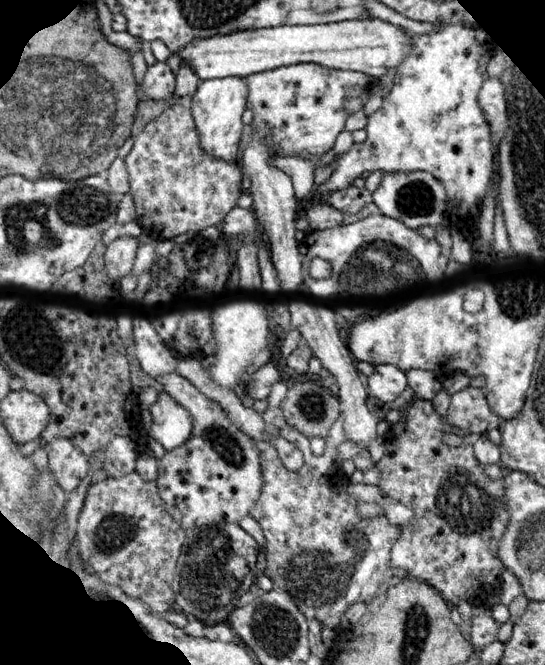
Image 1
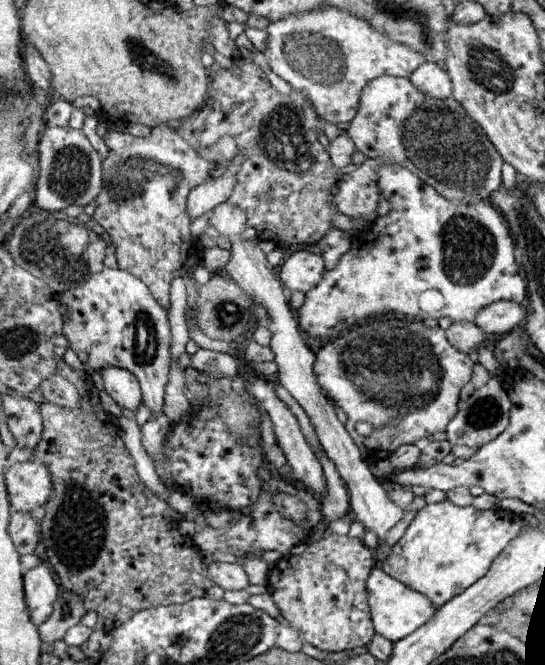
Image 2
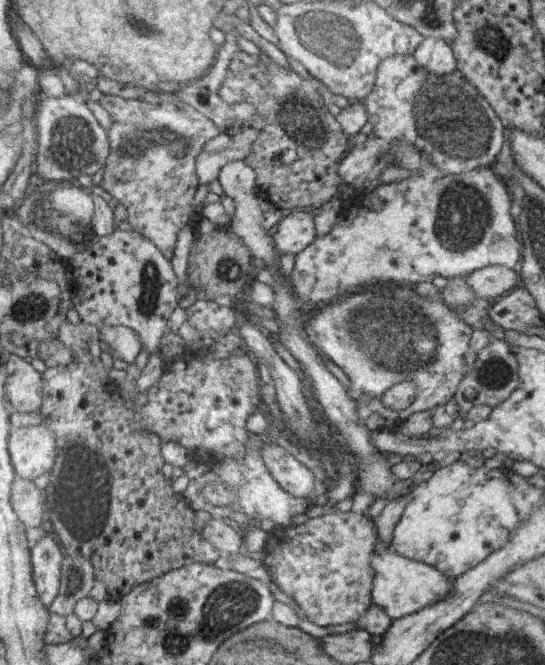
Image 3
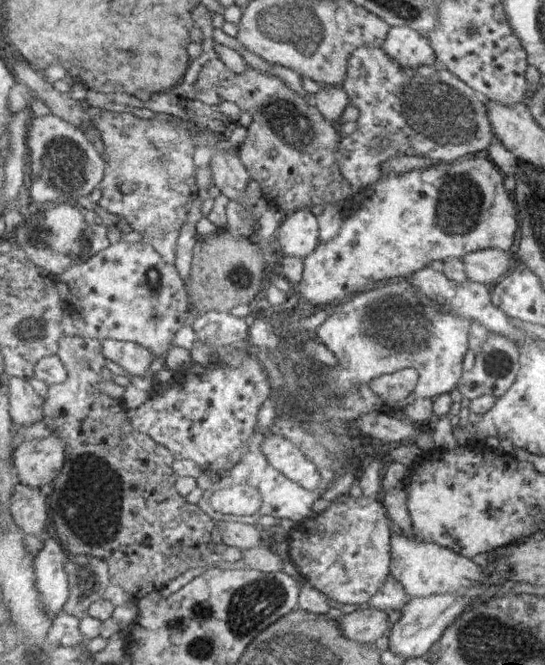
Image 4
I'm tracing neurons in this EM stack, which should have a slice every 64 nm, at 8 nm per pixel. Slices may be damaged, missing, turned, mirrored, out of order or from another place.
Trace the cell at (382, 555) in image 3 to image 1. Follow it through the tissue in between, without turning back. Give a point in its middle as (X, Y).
(217, 106)

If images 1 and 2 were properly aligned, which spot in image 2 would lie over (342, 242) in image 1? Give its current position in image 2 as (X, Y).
(396, 430)

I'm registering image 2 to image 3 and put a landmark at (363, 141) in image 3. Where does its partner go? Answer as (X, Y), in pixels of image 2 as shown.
(360, 170)

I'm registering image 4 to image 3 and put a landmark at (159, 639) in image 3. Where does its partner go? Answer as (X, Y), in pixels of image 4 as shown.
(180, 643)

